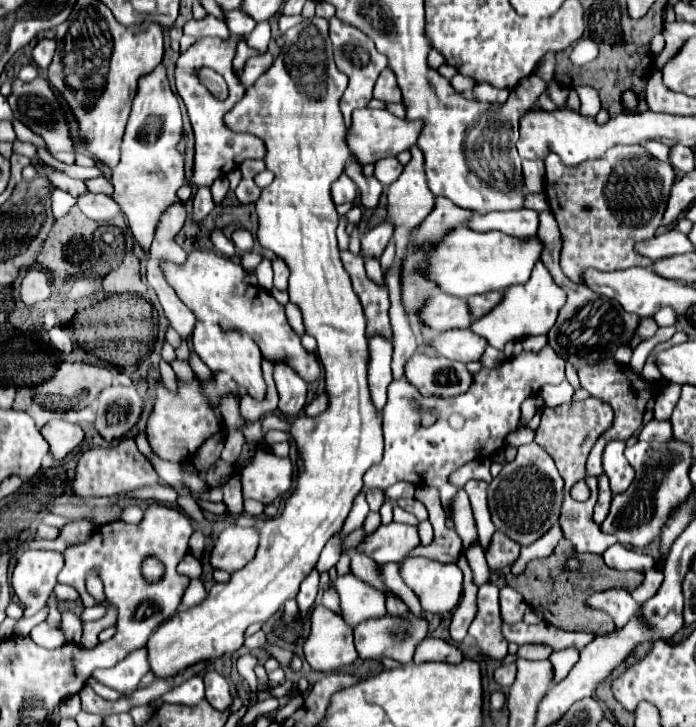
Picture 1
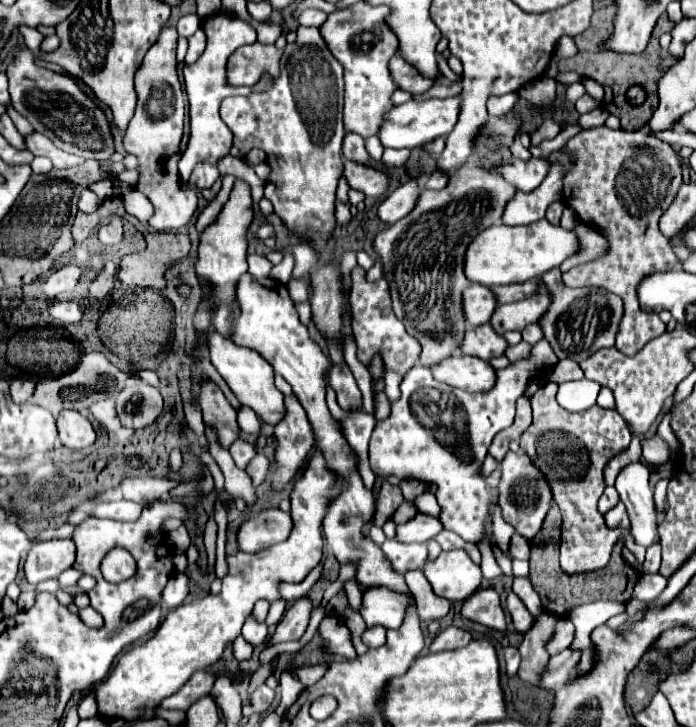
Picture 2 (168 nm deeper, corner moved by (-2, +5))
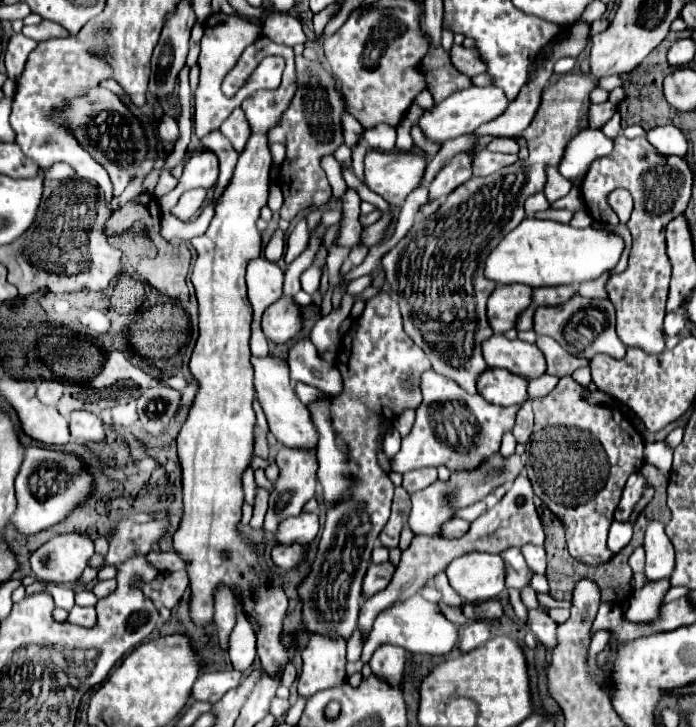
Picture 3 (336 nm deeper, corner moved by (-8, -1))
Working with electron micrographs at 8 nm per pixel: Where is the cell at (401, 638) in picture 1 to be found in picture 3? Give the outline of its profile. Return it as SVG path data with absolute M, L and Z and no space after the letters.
M379 646L369 662L373 674L383 682L397 686L405 674L405 650L399 646Z

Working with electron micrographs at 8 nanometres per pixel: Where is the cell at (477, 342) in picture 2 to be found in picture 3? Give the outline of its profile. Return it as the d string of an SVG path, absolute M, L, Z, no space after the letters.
M493 334L483 342L483 358L489 368L507 368L527 380L541 378L547 370L545 356L535 344L519 338L507 340L503 334Z

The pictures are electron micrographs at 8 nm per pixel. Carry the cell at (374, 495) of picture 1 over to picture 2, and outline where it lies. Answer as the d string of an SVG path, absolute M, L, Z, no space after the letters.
M387 480L381 482L381 490L377 496L377 512L375 512L375 520L373 524L383 526L385 520L397 510L397 506L403 502L403 494L399 486L391 486Z

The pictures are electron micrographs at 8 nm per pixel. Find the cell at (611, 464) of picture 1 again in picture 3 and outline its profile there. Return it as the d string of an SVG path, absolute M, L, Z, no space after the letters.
M651 520L645 532L645 552L647 552L647 566L645 576L649 582L659 582L663 578L671 578L675 570L675 552L673 546L663 530L661 522Z

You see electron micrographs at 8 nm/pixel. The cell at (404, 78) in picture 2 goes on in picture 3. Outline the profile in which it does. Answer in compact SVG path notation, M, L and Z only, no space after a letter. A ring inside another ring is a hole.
M443 48L435 50L435 54L427 54L427 58L423 60L421 70L427 78L427 90L431 92L433 100L437 104L443 102L445 98L449 98L449 94L471 86L471 78L461 74L451 64L451 56ZM427 70L431 70L431 74L427 74Z

